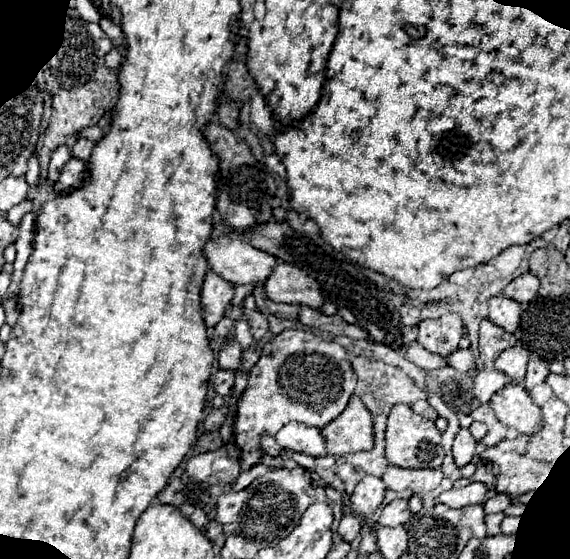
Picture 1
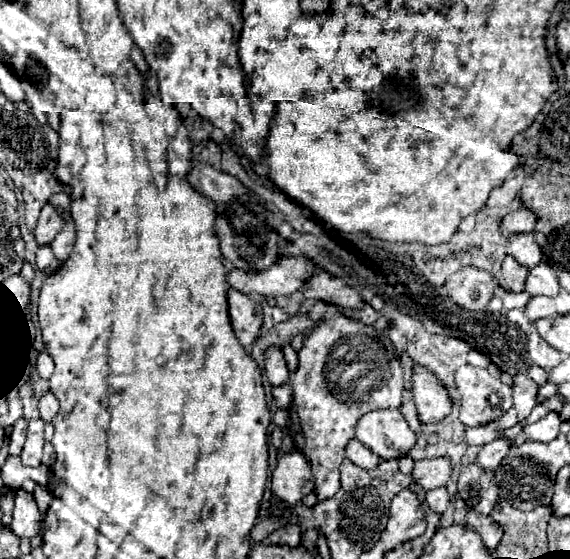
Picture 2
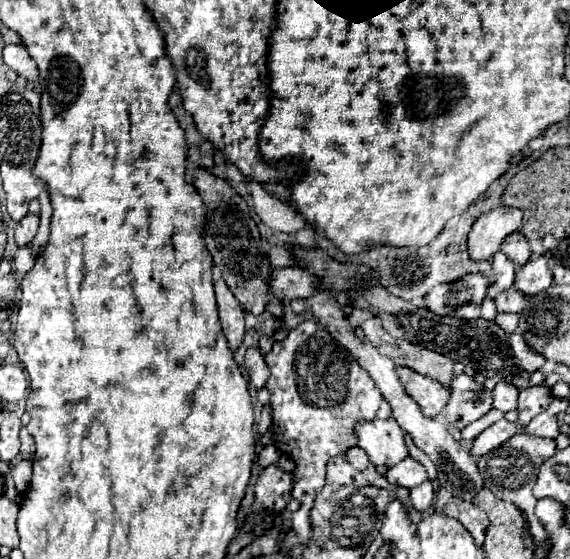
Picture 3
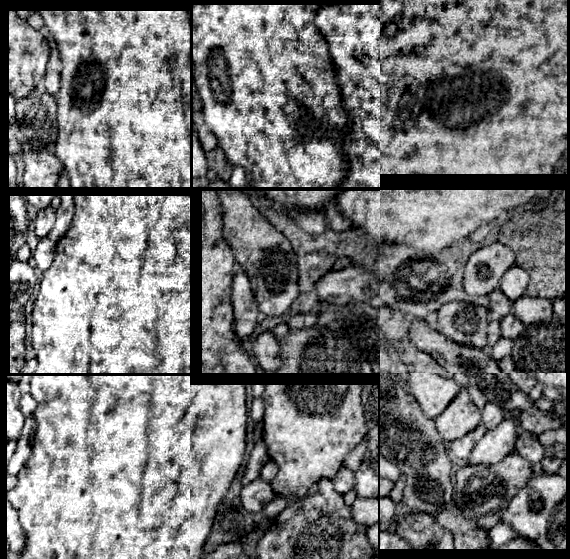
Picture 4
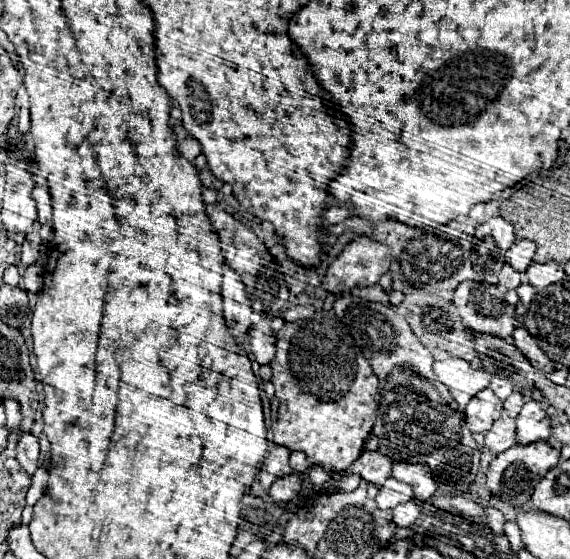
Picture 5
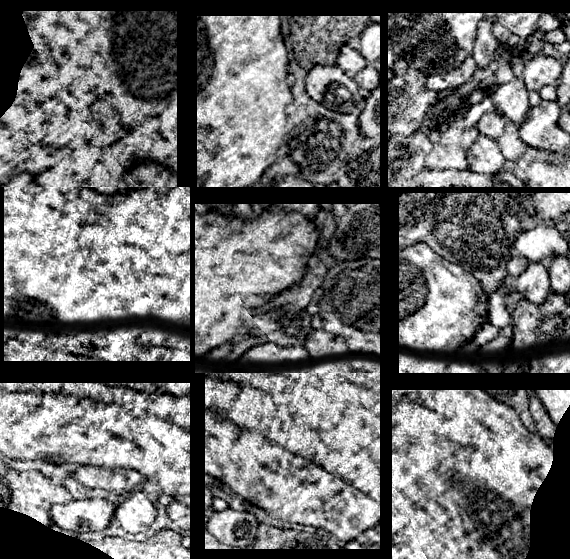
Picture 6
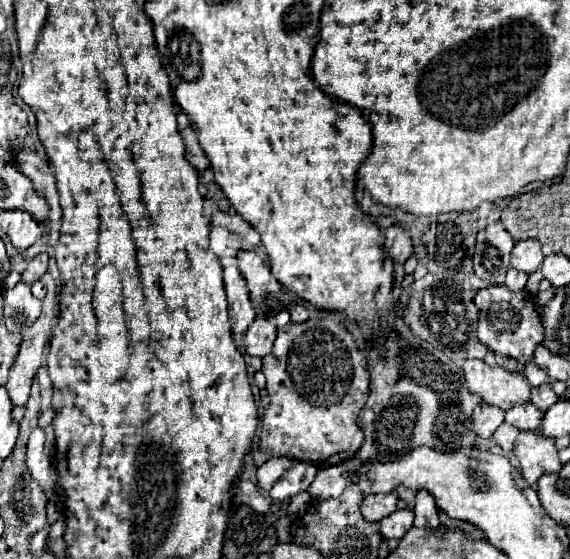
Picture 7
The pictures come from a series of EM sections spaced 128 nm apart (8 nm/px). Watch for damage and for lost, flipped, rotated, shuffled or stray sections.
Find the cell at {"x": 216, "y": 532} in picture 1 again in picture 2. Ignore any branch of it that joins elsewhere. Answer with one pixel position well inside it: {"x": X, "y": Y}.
{"x": 309, "y": 540}

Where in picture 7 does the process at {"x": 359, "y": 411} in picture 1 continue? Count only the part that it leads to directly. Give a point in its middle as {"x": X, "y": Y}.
{"x": 500, "y": 388}

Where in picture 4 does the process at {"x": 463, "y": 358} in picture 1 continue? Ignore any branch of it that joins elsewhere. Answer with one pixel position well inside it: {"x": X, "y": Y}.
{"x": 512, "y": 329}

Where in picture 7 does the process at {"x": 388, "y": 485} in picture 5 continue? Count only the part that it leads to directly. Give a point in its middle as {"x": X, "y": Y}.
{"x": 374, "y": 508}

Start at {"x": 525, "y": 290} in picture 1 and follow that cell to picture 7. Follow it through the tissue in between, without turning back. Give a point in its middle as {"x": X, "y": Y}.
{"x": 494, "y": 245}

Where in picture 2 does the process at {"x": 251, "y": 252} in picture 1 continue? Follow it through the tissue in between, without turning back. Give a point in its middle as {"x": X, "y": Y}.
{"x": 288, "y": 278}

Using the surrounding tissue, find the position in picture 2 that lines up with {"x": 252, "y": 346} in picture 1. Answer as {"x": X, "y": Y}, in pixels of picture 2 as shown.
{"x": 291, "y": 355}

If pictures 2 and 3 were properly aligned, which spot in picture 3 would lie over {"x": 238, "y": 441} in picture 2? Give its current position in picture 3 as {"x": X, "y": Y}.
{"x": 215, "y": 450}

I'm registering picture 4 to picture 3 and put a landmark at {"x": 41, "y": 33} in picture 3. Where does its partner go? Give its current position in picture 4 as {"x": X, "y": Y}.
{"x": 68, "y": 20}

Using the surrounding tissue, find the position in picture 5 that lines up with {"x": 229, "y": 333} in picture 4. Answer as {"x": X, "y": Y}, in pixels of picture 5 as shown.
{"x": 224, "y": 336}

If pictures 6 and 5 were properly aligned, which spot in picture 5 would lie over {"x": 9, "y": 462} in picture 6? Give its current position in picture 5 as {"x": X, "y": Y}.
{"x": 16, "y": 81}

